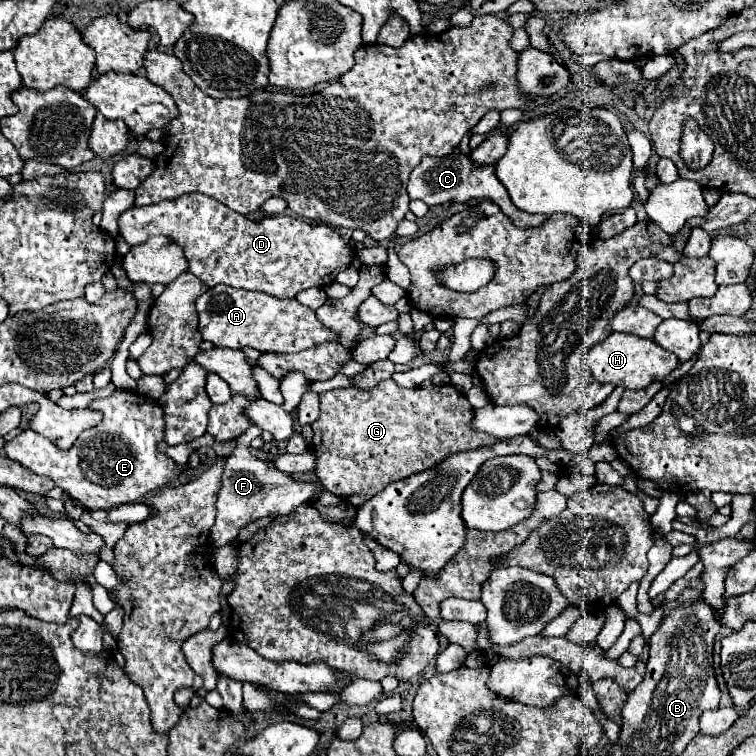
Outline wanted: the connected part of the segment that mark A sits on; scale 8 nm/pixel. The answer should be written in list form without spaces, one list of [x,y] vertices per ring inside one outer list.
[[[231,286],[209,288],[195,302],[199,314],[199,332],[203,340],[217,348],[241,350],[245,346],[259,352],[301,352],[323,342],[341,342],[339,334],[325,328],[315,312],[297,300],[281,300],[261,292],[249,292]]]

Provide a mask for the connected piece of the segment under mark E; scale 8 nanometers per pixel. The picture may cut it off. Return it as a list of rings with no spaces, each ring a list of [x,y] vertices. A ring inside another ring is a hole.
[[[115,390],[109,398],[93,400],[89,408],[99,410],[103,420],[95,428],[85,430],[69,450],[61,450],[47,438],[25,430],[5,444],[5,454],[33,474],[51,478],[87,510],[109,510],[113,506],[133,504],[147,492],[181,478],[189,470],[189,466],[177,468],[173,458],[157,450],[165,434],[165,414],[157,400],[141,396],[139,392]]]

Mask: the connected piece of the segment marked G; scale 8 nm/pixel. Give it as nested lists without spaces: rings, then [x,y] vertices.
[[[383,380],[369,390],[341,388],[323,392],[319,398],[321,414],[313,422],[313,446],[311,446],[315,452],[315,474],[331,494],[345,498],[357,508],[395,480],[403,480],[417,472],[425,472],[451,454],[485,446],[491,448],[497,442],[493,436],[471,428],[475,410],[467,402],[465,394],[455,390],[451,384],[443,386],[431,384],[425,388],[419,386],[407,390],[397,386],[393,380]]]

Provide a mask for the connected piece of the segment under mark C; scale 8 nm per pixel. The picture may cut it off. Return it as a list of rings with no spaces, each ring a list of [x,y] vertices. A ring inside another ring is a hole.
[[[455,150],[451,156],[445,156],[445,158],[423,158],[421,164],[411,172],[411,178],[409,178],[409,198],[411,200],[423,200],[427,206],[445,204],[445,202],[453,202],[453,200],[467,202],[471,198],[491,200],[519,228],[535,228],[535,226],[543,224],[549,218],[549,216],[543,216],[543,214],[535,216],[535,214],[519,212],[519,208],[515,208],[511,204],[511,200],[507,196],[507,190],[503,188],[503,184],[495,176],[495,168],[473,166],[471,158],[463,156],[459,150]]]

